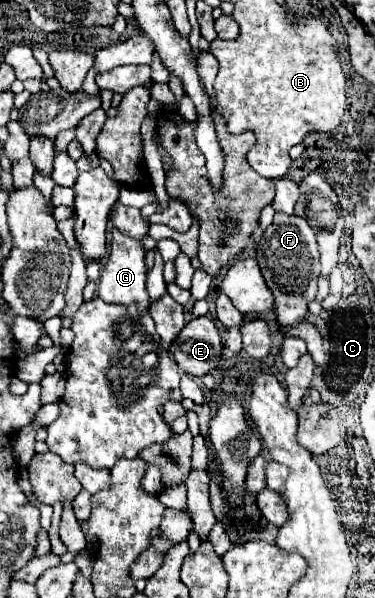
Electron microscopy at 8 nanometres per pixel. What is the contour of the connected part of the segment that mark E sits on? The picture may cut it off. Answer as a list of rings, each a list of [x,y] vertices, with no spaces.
[[[210,317],[192,319],[176,337],[170,353],[178,367],[194,377],[222,369],[222,339]]]

